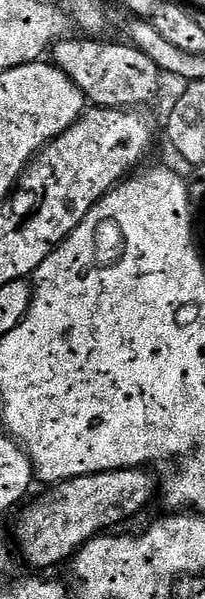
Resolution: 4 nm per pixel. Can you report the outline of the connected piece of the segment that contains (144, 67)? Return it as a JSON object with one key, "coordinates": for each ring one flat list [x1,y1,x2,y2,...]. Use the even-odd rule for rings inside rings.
{"coordinates":[[72,36,64,37,62,40,55,43,53,47,54,65,58,66,59,69,66,72,73,81,76,82,79,87,83,90,83,96,87,99,88,103,95,108,106,108,109,110,126,110,128,108,143,108,146,107,146,102,151,102,159,94,159,78,161,79,161,71,157,64,153,60,149,60,149,56,145,56,145,52,138,50,136,46,128,44,126,41,123,42,99,42,103,40,96,40,91,36,82,36,83,38,71,38]]}

